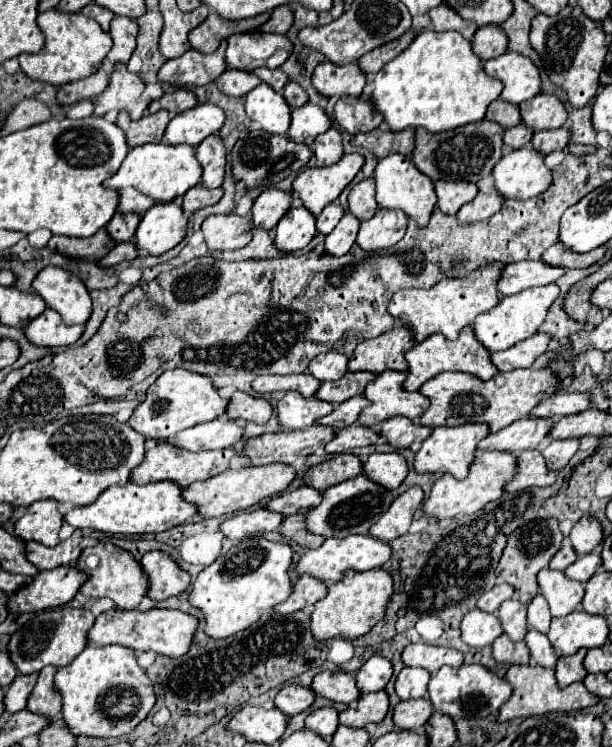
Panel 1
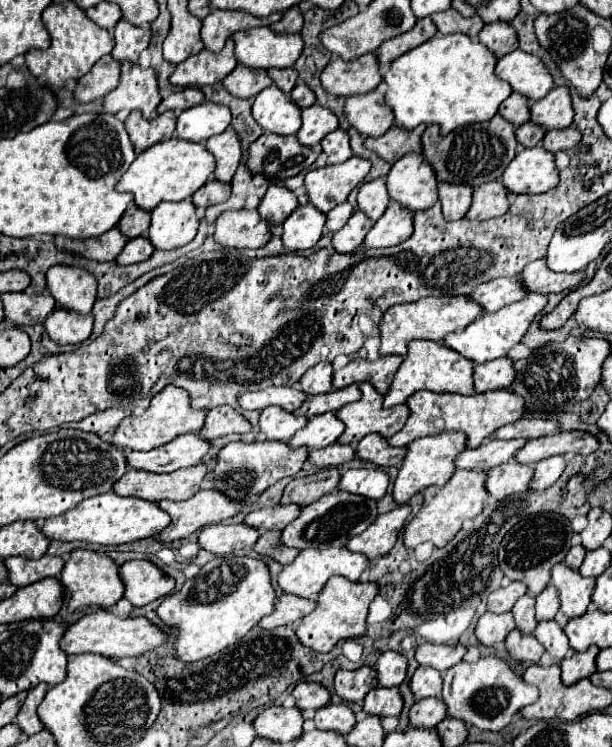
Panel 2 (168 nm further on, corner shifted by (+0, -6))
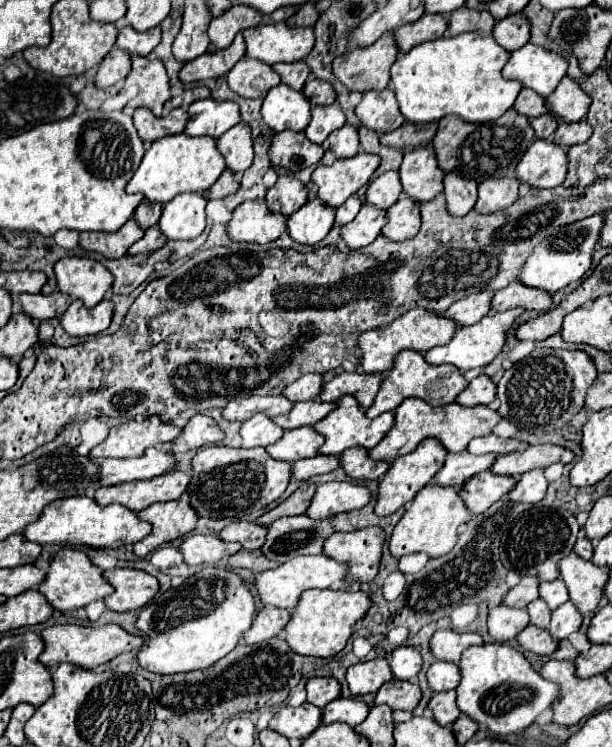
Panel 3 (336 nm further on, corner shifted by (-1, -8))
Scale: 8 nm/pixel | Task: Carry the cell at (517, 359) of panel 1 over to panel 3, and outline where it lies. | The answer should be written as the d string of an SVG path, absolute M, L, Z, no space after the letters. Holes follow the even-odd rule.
M481 373L481 375L477 375L477 377L467 385L467 389L457 397L457 403L459 403L459 405L467 405L467 407L471 407L471 405L489 405L489 403L497 397L495 391L497 391L495 381L493 381L489 375Z

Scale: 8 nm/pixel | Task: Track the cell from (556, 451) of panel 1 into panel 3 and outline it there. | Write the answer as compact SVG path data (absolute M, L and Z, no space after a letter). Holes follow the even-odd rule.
M533 469L523 473L517 481L515 489L507 495L507 499L515 503L539 503L545 497L549 481L545 479L545 469Z

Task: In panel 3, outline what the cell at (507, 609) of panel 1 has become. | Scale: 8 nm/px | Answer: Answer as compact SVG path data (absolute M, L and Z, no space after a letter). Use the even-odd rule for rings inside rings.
M535 599L533 603L529 603L527 605L527 613L531 617L531 625L537 625L541 629L549 627L551 611L549 611L549 607L547 607L547 603L543 599Z

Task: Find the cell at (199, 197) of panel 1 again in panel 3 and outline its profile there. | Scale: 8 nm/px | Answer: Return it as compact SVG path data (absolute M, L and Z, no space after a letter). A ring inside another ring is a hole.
M225 169L225 171L221 173L221 177L217 179L217 183L213 183L213 185L203 193L203 197L205 197L205 199L223 199L223 197L227 197L227 195L237 193L237 189L239 189L239 183L235 181L233 173L231 173L229 169Z

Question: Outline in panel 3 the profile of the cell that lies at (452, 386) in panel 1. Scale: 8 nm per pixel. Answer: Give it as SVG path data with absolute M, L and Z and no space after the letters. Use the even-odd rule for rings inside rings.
M415 397L405 399L395 409L393 429L385 435L385 439L381 439L381 443L377 447L373 447L369 451L369 455L371 455L371 459L395 461L397 457L401 457L405 453L411 453L419 445L419 441L423 441L425 437L437 437L447 451L461 453L461 451L467 449L471 439L489 435L499 421L501 421L501 415L497 411L493 411L491 407L485 407L485 405L463 407L463 405L457 405L457 403L449 403L449 405L443 405L443 407L431 407L429 403L425 403L421 399L415 399Z

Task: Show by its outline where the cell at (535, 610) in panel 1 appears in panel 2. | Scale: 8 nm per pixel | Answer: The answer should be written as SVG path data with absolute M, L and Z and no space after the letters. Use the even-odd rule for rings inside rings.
M548 583L548 587L536 595L536 617L538 621L548 621L554 619L556 613L560 609L560 599L558 599L558 591L552 583Z

